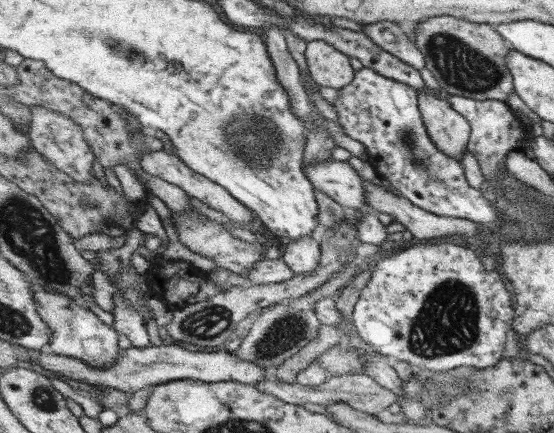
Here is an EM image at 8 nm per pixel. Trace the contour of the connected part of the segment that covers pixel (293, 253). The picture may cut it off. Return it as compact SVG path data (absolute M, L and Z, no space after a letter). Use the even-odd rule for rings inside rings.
M304 236L289 243L281 258L294 270L296 276L318 270L322 259L320 243L311 236Z

